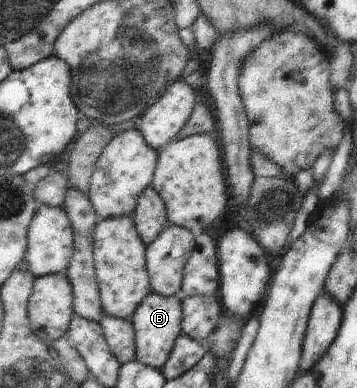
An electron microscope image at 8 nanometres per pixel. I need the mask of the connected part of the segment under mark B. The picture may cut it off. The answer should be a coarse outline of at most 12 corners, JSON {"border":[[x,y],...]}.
{"border":[[147,295],[130,319],[135,360],[161,370],[181,336],[182,300]]}

